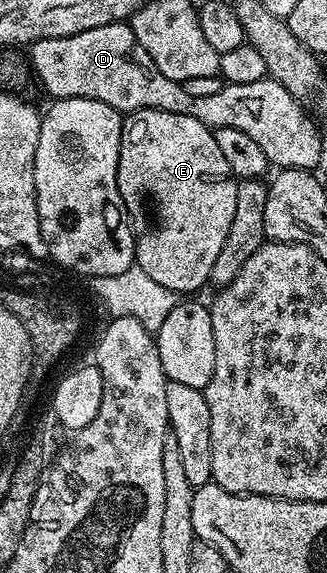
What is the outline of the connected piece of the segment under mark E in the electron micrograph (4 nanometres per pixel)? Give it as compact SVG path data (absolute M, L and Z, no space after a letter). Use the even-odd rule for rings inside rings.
M140 109L125 116L118 154L118 188L134 229L134 258L140 269L165 289L183 293L198 291L210 283L212 265L224 249L224 241L228 241L228 229L232 229L238 184L228 161L224 161L224 153L220 153L220 145L216 145L213 130L196 117L160 109Z

